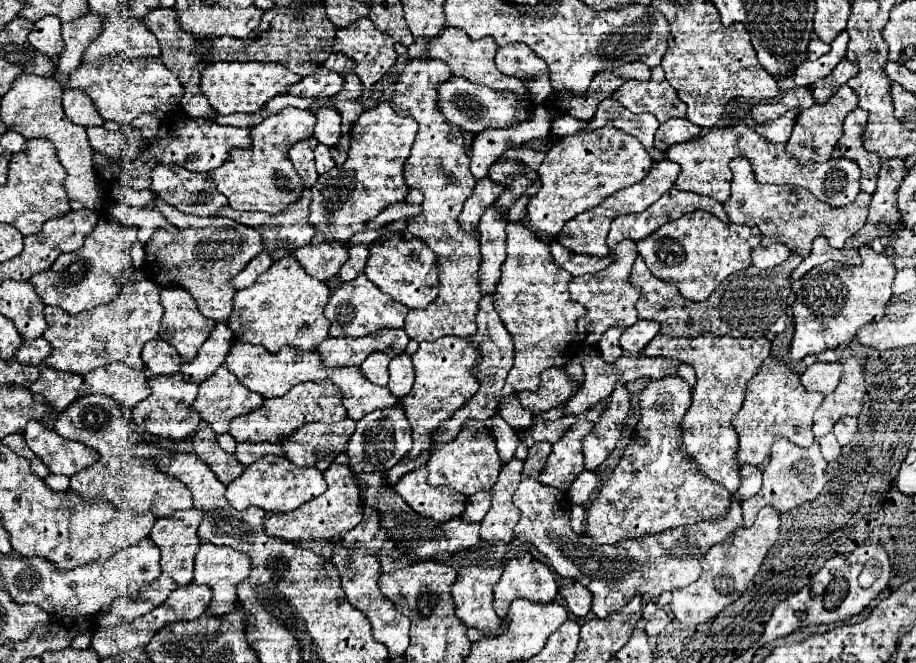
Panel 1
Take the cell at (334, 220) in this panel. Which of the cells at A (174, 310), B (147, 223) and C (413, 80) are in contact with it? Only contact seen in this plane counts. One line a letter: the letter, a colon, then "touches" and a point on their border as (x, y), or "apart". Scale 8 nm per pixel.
A: apart
B: apart
C: touches (413, 140)

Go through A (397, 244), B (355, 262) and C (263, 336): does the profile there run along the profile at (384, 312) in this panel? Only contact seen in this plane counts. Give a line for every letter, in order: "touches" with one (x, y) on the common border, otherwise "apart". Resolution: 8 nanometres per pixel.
A: touches (383, 291)
B: touches (353, 279)
C: touches (325, 316)

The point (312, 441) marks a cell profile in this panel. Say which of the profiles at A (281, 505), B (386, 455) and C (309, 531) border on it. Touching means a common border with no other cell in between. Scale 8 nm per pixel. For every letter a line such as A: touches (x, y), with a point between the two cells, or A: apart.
A: touches (302, 465)
B: touches (350, 437)
C: touches (329, 464)

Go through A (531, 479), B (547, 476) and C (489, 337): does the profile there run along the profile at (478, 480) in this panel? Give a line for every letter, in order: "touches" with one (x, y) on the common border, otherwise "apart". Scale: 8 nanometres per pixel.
A: apart
B: apart
C: touches (460, 429)

